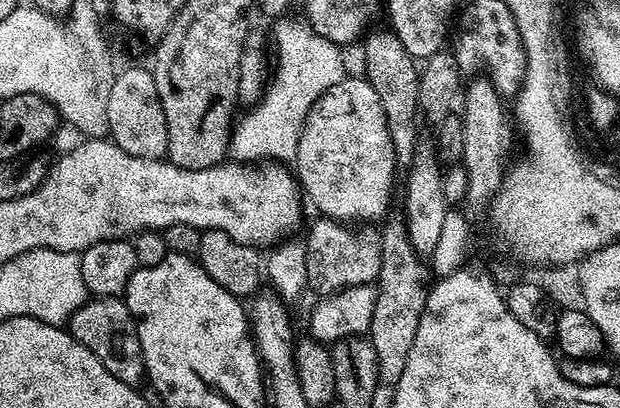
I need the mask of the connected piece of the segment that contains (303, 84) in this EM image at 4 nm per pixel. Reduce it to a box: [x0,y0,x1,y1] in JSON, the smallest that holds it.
[230,16,345,164]

